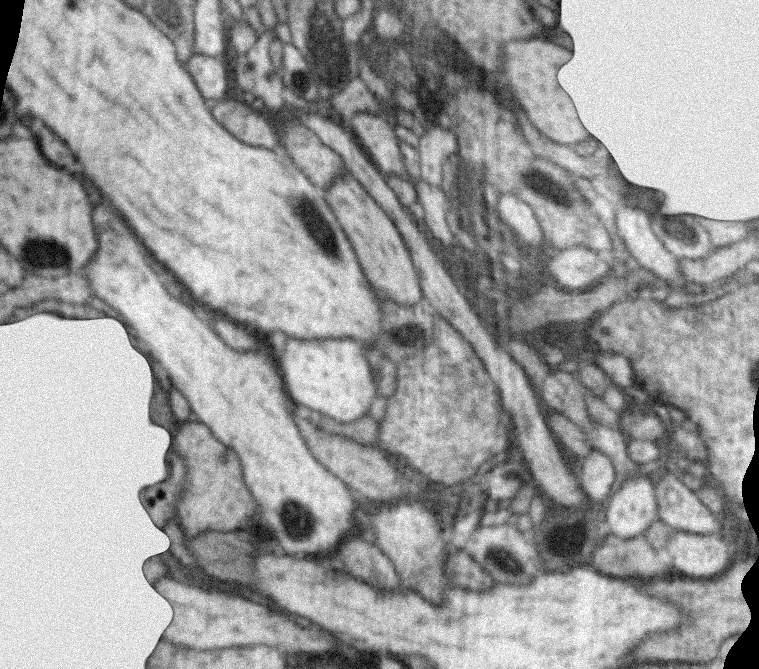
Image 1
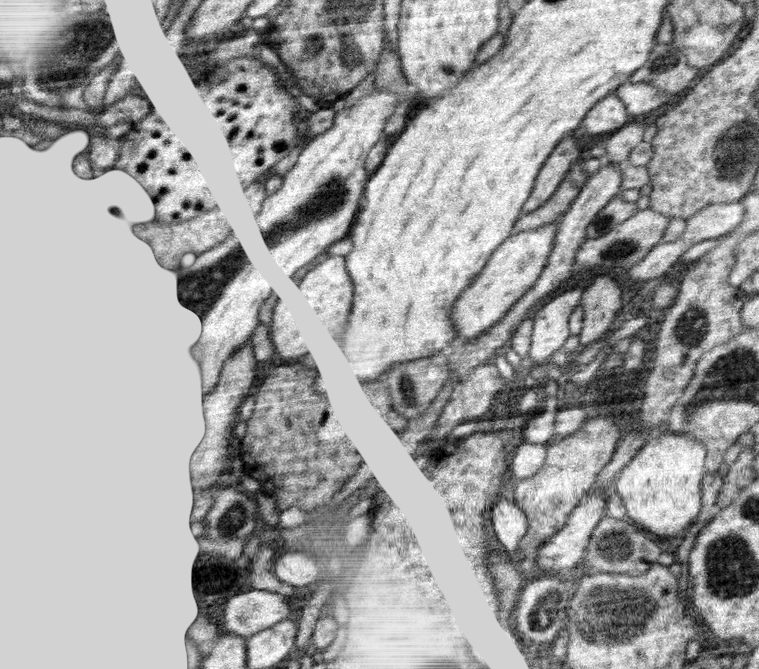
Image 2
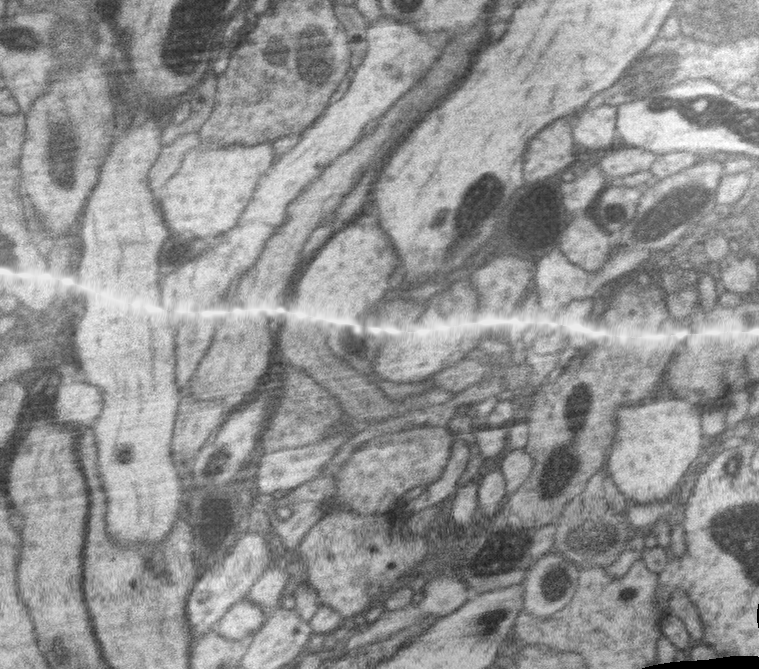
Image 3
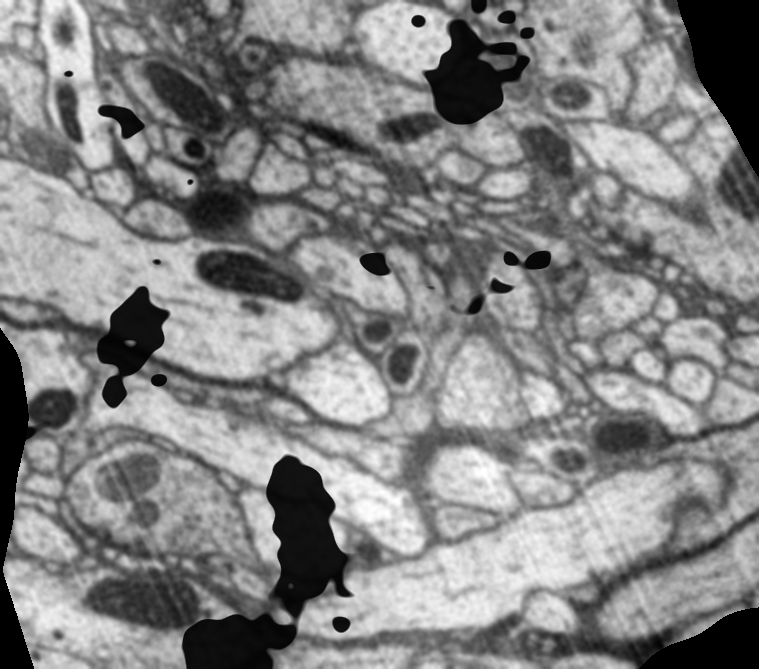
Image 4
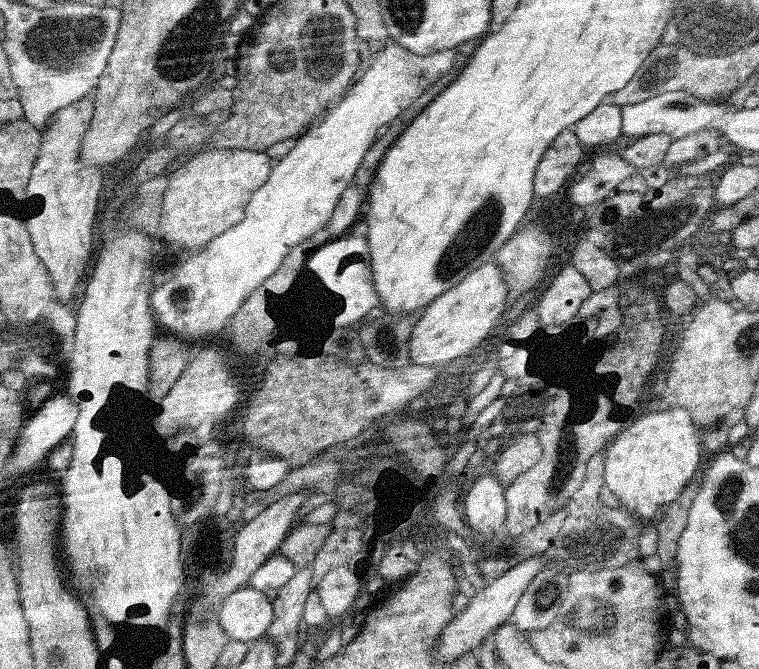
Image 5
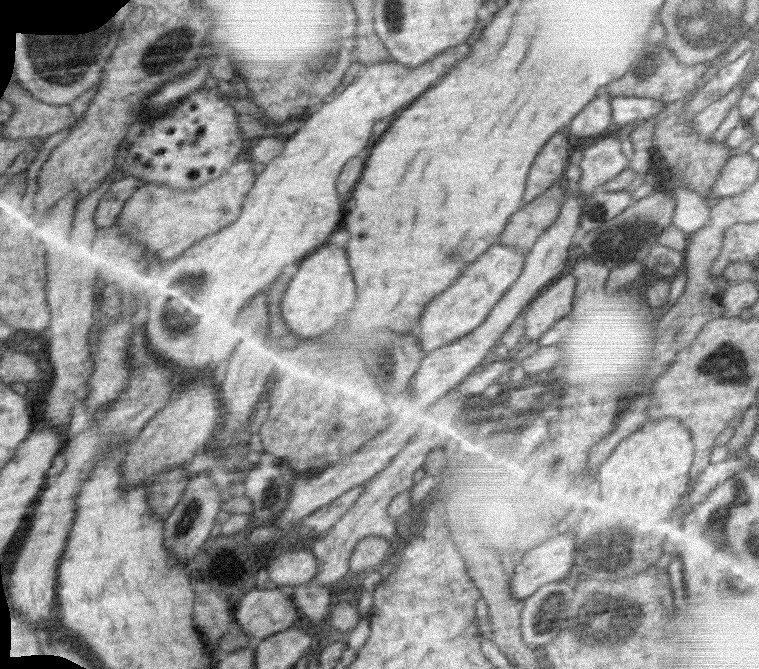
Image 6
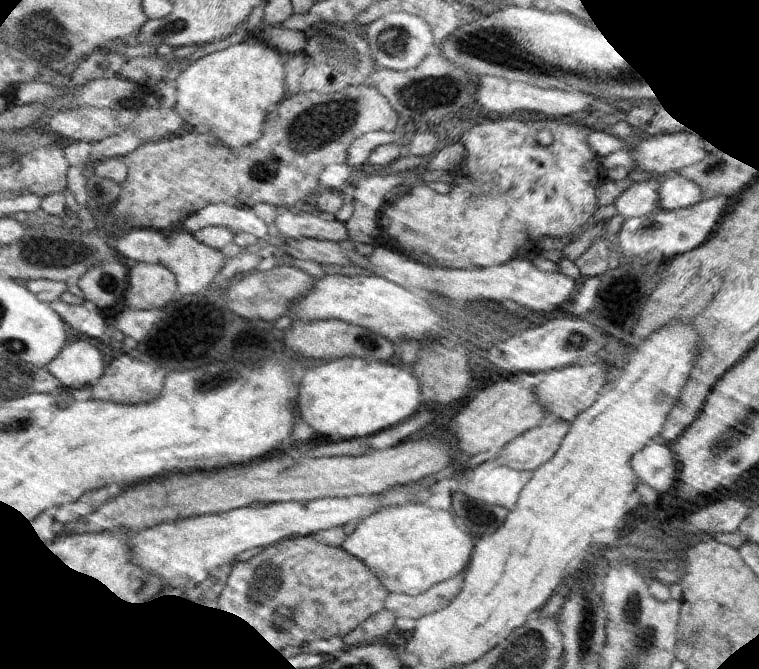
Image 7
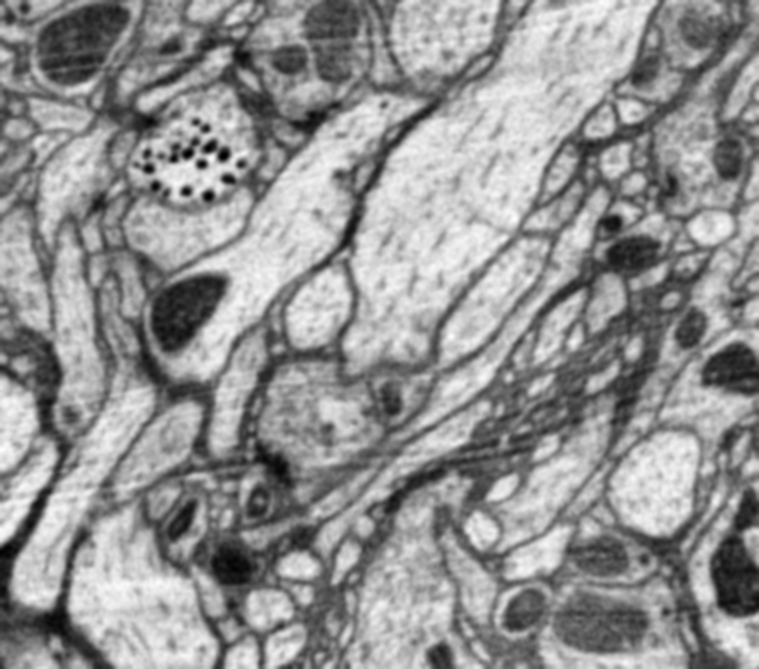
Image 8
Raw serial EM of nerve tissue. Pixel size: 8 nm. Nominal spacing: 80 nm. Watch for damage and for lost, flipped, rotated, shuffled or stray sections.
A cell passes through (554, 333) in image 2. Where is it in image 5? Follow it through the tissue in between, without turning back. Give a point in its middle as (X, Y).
(570, 289)

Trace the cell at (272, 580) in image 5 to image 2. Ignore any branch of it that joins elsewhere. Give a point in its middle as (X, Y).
(294, 567)

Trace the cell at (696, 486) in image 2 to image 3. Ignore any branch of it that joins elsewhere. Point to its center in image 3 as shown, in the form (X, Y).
(656, 443)

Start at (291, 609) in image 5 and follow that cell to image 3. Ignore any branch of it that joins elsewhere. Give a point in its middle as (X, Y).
(283, 637)

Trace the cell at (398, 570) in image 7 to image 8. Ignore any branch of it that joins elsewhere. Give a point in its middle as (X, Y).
(166, 238)

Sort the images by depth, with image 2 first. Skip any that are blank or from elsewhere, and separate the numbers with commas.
2, 8, 6, 1, 5, 4, 3, 7

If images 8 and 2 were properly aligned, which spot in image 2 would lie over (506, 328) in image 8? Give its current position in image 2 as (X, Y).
(505, 317)

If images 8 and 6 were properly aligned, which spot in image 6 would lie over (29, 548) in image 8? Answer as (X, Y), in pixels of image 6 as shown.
(19, 567)

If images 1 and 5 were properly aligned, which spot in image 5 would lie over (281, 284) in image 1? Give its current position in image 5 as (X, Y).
(404, 227)

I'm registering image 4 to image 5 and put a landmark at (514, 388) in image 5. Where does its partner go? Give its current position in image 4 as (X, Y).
(389, 190)

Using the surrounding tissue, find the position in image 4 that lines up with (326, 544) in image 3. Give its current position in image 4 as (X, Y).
(596, 327)

